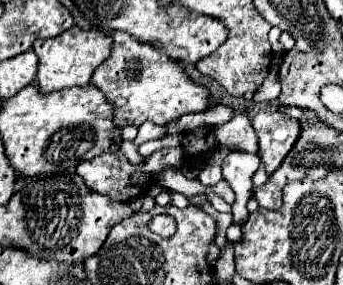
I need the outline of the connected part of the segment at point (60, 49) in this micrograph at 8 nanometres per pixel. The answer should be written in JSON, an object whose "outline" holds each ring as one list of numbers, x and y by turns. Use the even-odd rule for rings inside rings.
{"outline":[[71,26,69,30,65,30,55,38,35,40,33,50,39,56,39,70,37,70,39,92,49,94,71,86,87,86,93,70,109,56,109,48,111,48,111,38,105,32,81,30,79,26]]}

